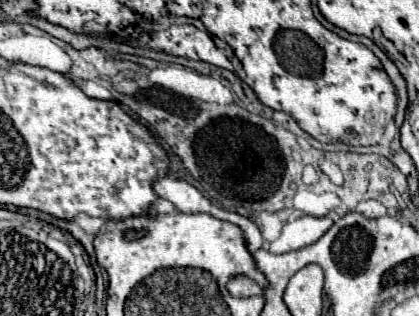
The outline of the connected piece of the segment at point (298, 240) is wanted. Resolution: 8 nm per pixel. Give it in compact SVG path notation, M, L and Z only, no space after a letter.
M300 216L288 222L282 230L282 236L270 244L272 254L292 252L304 246L314 244L328 228L332 226L330 218L314 218L314 216Z

